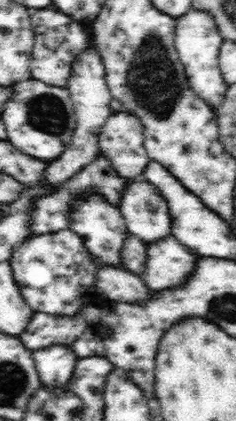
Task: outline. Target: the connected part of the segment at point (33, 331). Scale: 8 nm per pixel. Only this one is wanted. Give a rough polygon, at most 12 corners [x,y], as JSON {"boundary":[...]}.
{"boundary":[[34,314],[22,344],[40,350],[72,344],[84,318]]}

